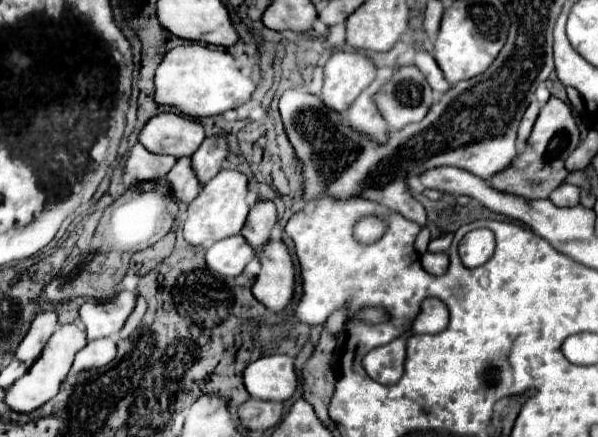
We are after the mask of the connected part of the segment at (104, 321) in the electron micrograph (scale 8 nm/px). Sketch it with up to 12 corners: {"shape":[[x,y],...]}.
{"shape":[[135,293],[87,301],[79,315],[87,339],[117,337]]}

